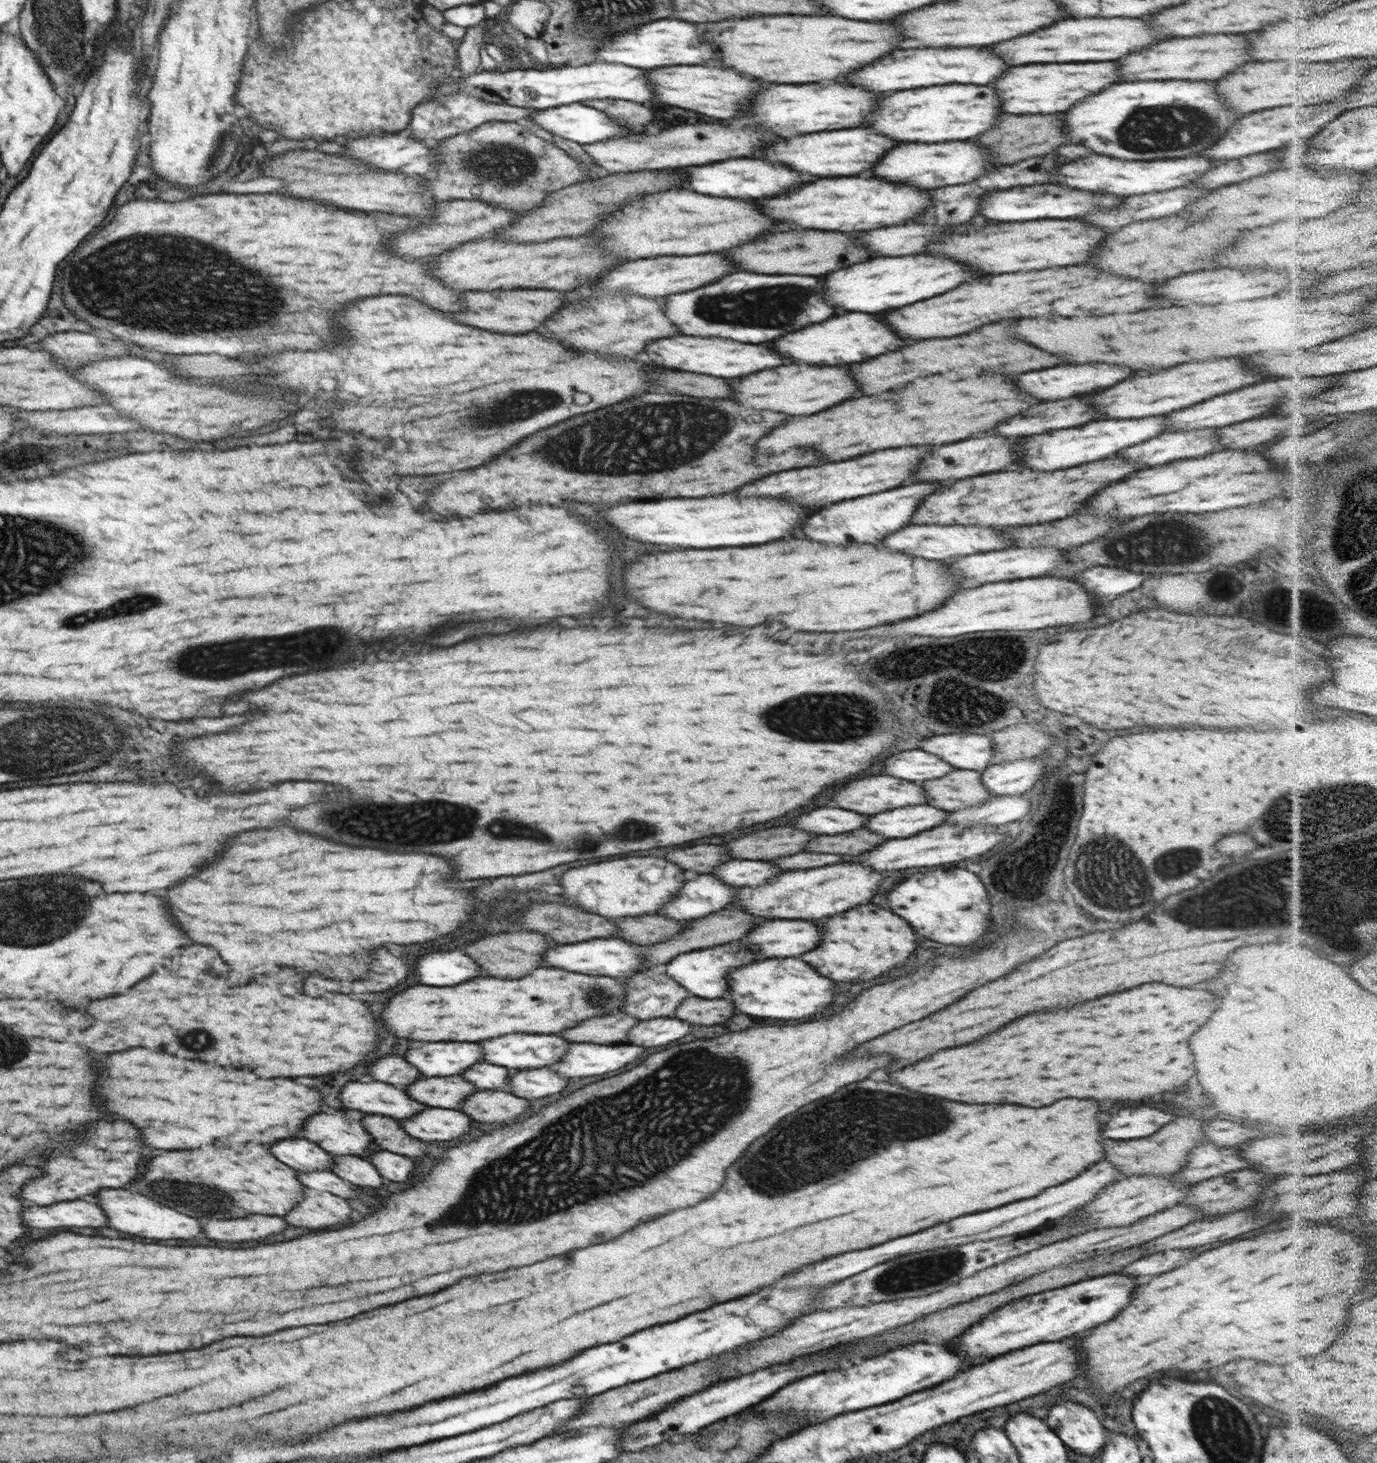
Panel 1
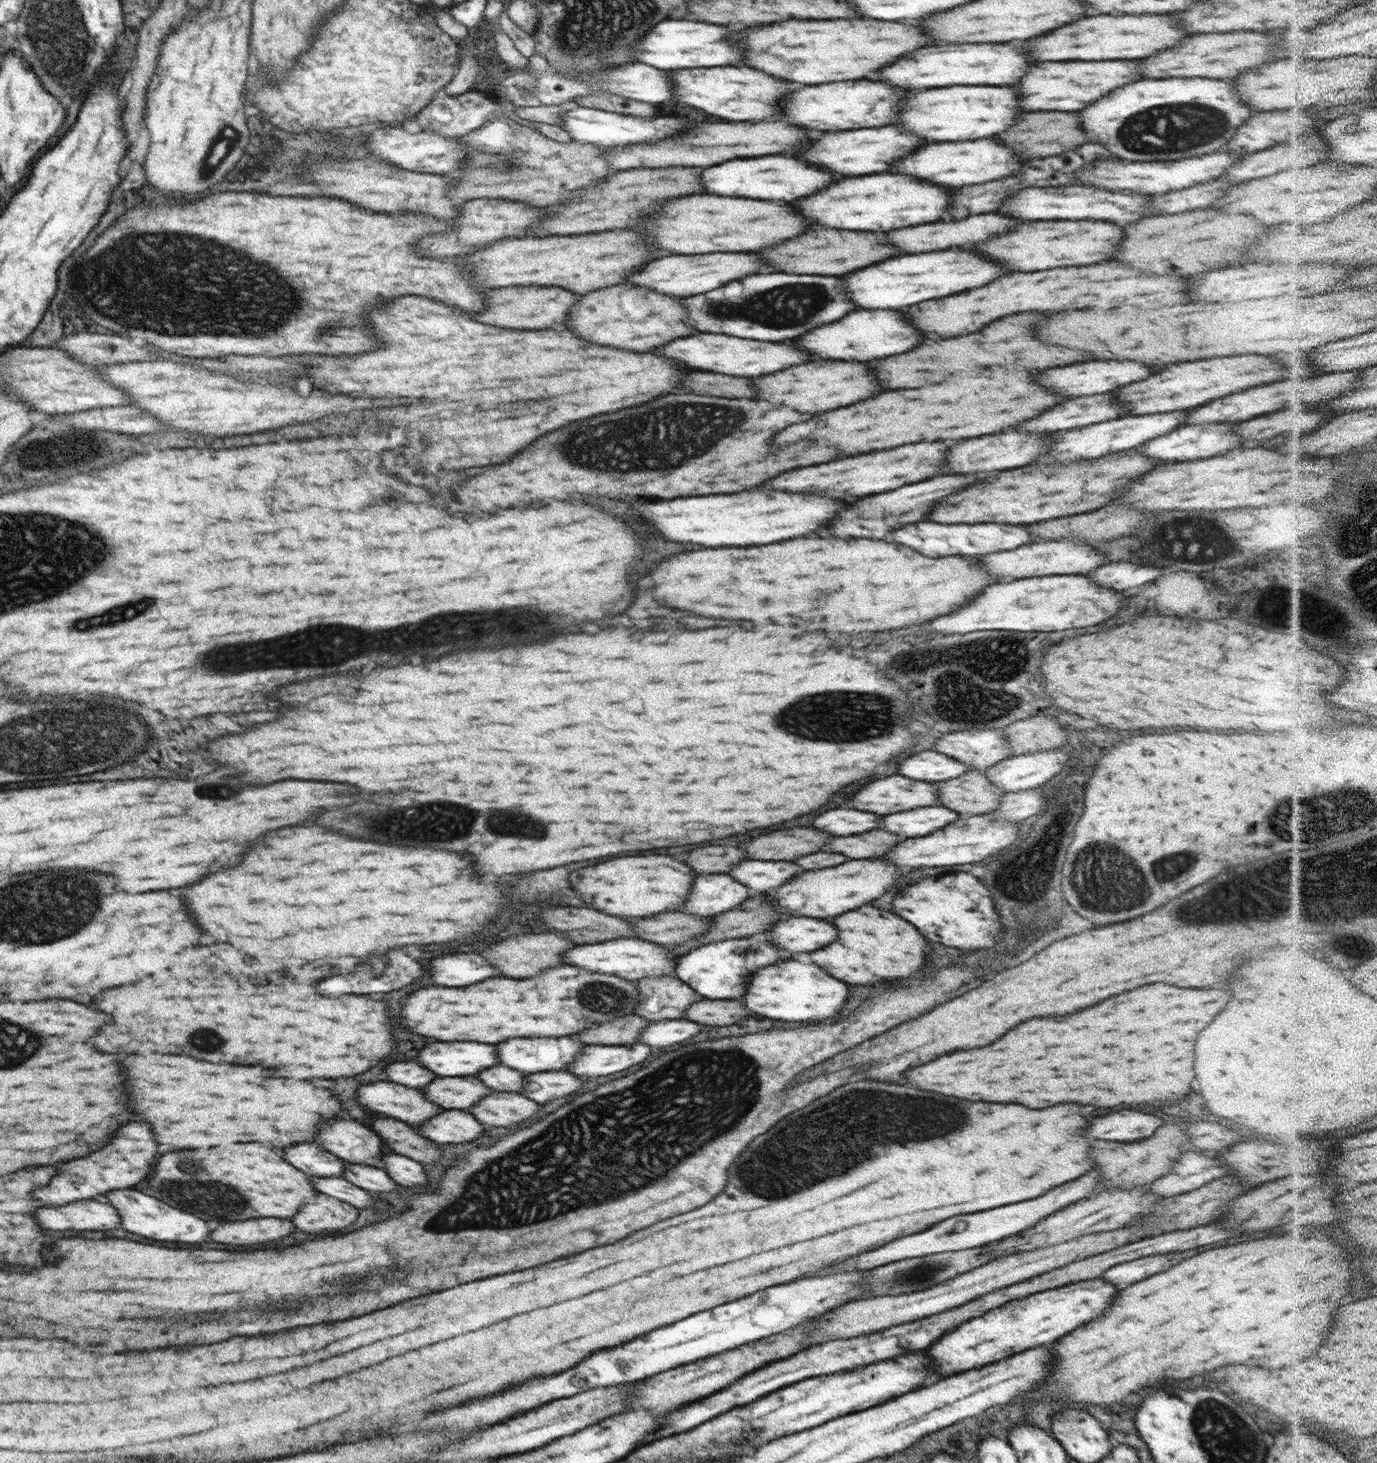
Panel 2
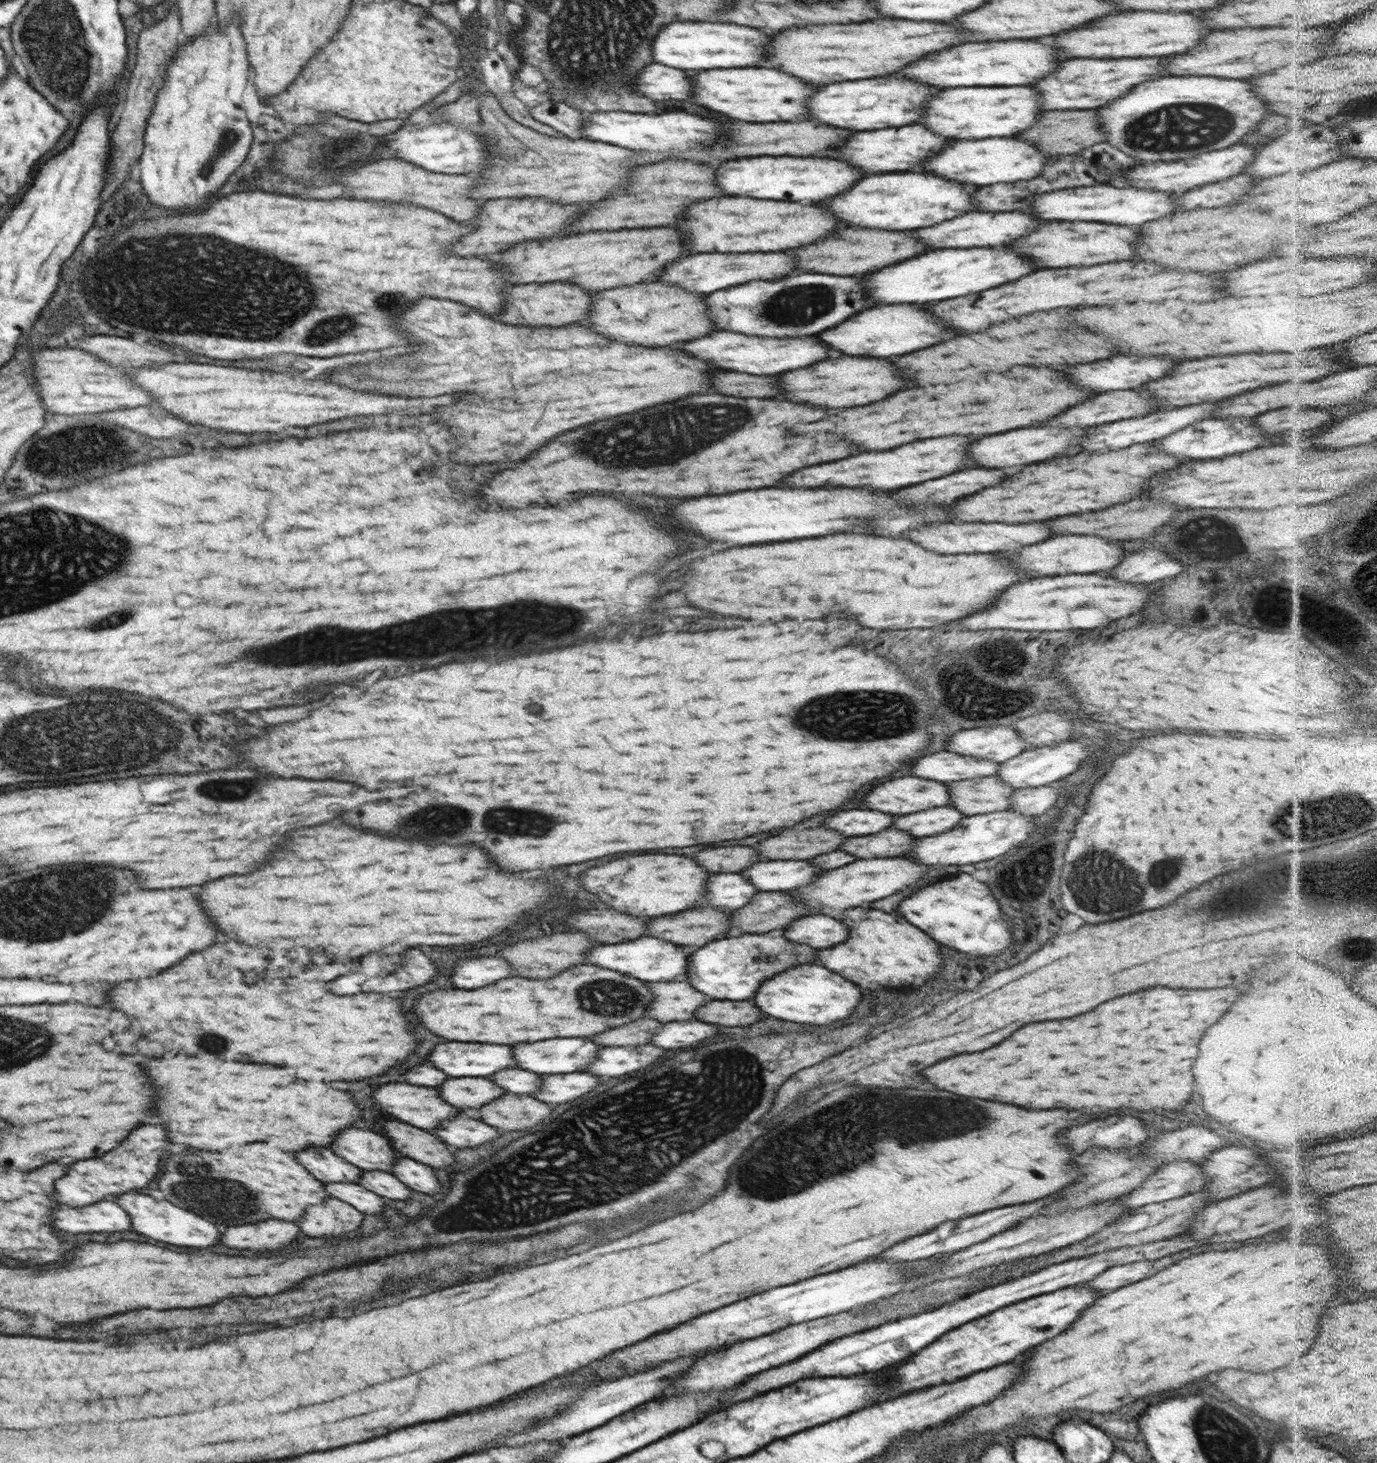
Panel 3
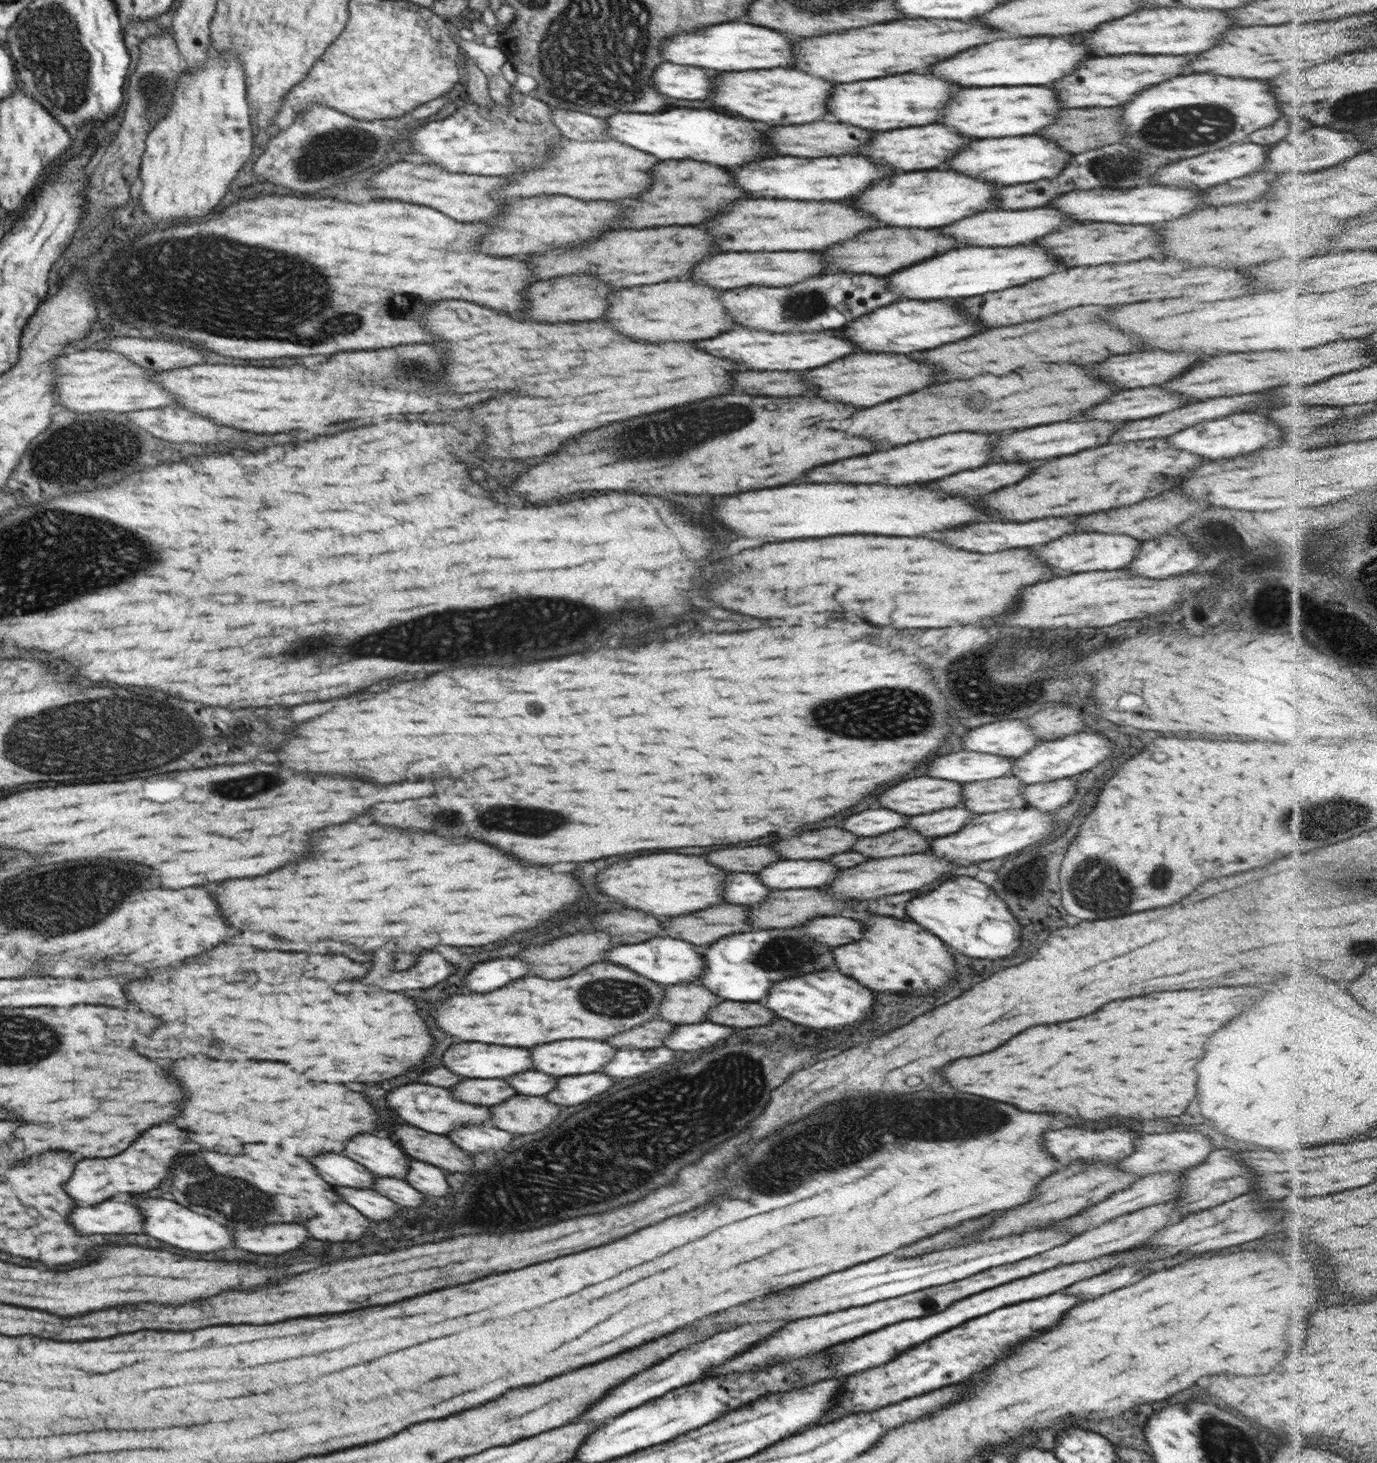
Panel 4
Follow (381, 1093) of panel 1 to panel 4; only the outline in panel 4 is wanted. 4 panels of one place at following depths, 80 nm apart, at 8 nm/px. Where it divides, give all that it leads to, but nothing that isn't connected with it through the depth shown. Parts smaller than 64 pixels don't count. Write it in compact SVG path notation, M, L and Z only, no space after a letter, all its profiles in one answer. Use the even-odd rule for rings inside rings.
M408 1084L408 1086L400 1086L396 1090L392 1090L386 1096L386 1104L408 1124L422 1128L426 1132L434 1132L434 1134L446 1134L454 1128L460 1128L466 1125L484 1125L489 1124L491 1114L490 1106L482 1106L481 1104L468 1104L461 1100L454 1100L450 1090L438 1088L438 1086L424 1086L424 1084Z

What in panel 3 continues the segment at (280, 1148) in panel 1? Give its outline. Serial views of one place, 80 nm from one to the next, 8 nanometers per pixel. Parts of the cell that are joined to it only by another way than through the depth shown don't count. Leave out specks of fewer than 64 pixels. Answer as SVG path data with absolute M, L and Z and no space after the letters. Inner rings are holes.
M310 1148L296 1154L298 1162L322 1182L356 1182L360 1170L328 1148Z

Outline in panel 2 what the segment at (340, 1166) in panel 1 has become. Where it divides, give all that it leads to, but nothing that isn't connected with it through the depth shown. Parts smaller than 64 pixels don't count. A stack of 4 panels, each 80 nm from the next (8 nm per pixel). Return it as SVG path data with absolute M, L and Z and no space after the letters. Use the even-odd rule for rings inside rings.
M346 1162L346 1172L344 1178L364 1190L374 1190L374 1192L392 1192L396 1190L396 1182L390 1180L390 1175L384 1170L372 1168L372 1166L362 1166L362 1164L350 1164Z

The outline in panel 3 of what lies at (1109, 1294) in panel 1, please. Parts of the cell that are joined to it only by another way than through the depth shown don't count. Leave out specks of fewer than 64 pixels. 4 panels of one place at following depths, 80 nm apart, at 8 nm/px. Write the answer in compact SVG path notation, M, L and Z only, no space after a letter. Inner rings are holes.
M1078 1286L1064 1288L1064 1290L1056 1290L1052 1294L1042 1294L1042 1296L1034 1296L1034 1298L1010 1304L1006 1308L990 1312L988 1316L976 1318L952 1332L946 1332L936 1342L928 1344L918 1354L910 1356L906 1362L901 1362L898 1367L888 1371L883 1376L886 1384L892 1382L898 1386L894 1386L894 1390L892 1390L892 1386L888 1386L888 1391L873 1400L873 1404L886 1402L900 1394L916 1392L916 1390L936 1386L942 1382L954 1382L954 1380L970 1376L974 1372L1004 1364L1004 1362L1016 1358L1018 1354L1054 1338L1054 1334L1062 1334L1068 1328L1068 1324L1078 1320L1082 1310L1086 1310L1098 1298L1100 1298L1100 1292L1084 1288L1084 1286L1082 1288L1078 1288Z

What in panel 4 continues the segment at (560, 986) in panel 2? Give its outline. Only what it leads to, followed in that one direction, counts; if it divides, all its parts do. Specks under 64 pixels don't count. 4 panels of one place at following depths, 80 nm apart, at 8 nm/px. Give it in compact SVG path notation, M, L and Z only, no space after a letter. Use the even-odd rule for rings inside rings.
M602 961L602 964L587 966L562 980L520 978L502 986L502 990L492 990L490 994L448 996L430 1008L430 1016L440 1030L462 1042L492 1042L500 1046L532 1048L562 1038L604 1040L606 1036L614 1036L656 1018L663 988L623 966ZM590 1010L608 1010L608 1014Z

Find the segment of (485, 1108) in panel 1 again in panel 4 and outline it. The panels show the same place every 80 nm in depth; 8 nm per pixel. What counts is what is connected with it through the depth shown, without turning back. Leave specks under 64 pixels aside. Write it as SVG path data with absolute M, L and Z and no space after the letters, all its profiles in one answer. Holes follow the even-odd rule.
M516 1094L489 1108L489 1124L514 1136L540 1134L558 1118L560 1111L560 1105L545 1098Z

